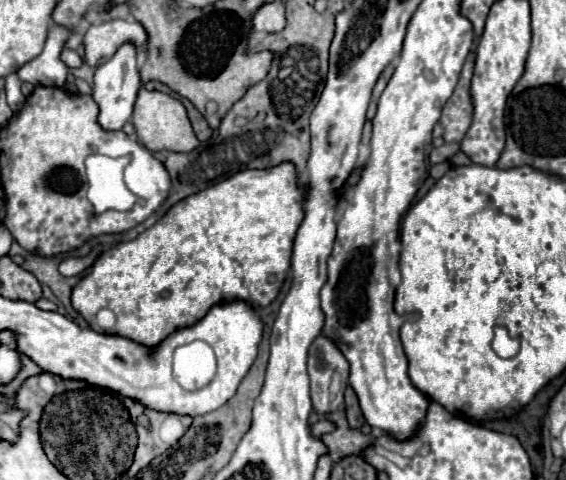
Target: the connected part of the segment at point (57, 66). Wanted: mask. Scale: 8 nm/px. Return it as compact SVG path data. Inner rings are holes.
M55 25L47 35L45 49L41 51L41 55L31 59L29 63L25 63L17 71L19 79L29 81L33 85L63 87L69 67L63 61L59 61L59 53L63 49L63 43L65 43L67 35L69 35L69 29L63 29L63 27Z

